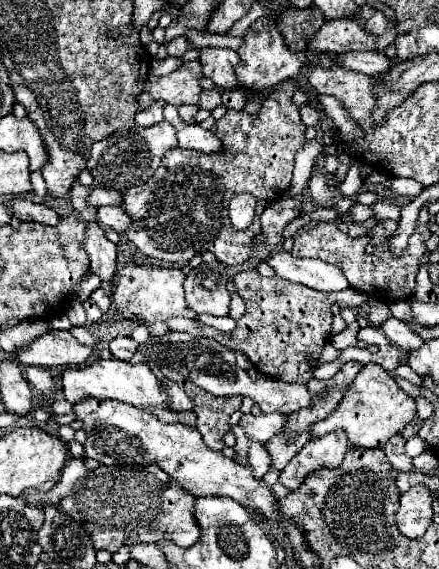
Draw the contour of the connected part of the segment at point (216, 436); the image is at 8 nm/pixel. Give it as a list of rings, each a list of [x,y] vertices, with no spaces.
[[[168,365],[162,367],[162,373],[170,381],[180,383],[184,387],[184,391],[196,401],[198,431],[200,431],[204,443],[216,451],[224,449],[224,435],[226,435],[226,431],[230,431],[230,417],[232,417],[232,413],[236,413],[240,409],[242,397],[240,395],[232,395],[232,397],[212,395],[212,393],[200,389],[198,385],[194,385],[188,377],[182,377],[180,373],[172,371]]]

